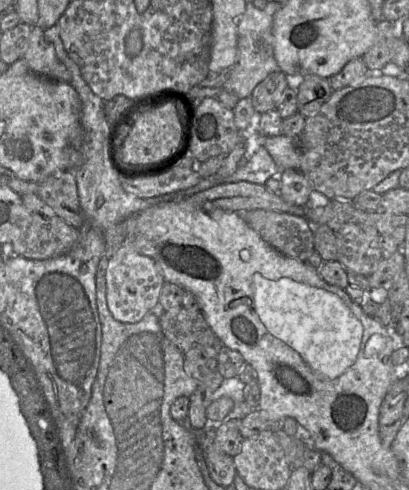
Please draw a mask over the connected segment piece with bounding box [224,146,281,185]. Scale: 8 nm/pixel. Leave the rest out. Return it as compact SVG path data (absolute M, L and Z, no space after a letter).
M264 146L248 160L243 167L237 170L224 183L235 183L245 181L258 185L265 185L266 181L272 176L278 176L281 172L279 166L275 163L270 153Z

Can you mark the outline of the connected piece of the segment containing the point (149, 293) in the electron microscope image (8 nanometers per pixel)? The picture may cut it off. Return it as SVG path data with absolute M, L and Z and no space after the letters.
M130 245L109 251L106 270L107 304L113 317L123 323L137 323L159 308L159 296L165 280L150 257L138 253Z

